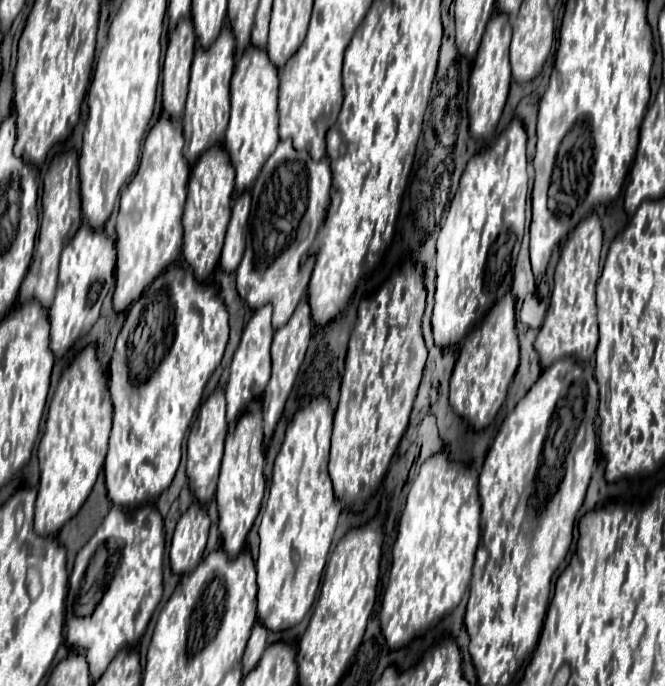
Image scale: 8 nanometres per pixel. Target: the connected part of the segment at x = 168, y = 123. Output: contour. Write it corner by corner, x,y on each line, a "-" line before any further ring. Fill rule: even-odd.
160,114
156,124
146,134
142,156
134,178
120,196
120,214
117,216
116,235
116,290
114,310
126,310
142,290
166,266
178,260
182,248
182,210
186,200
188,162
182,156
184,136
180,120
170,120

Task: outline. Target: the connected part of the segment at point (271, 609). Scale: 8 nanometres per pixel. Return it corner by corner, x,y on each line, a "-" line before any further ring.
326,396
312,398
286,426
286,436
274,462
270,494
258,528
260,544
256,562
257,621
270,630
292,628
306,616
314,604
320,576
326,566
342,510
326,468
332,416
334,412

